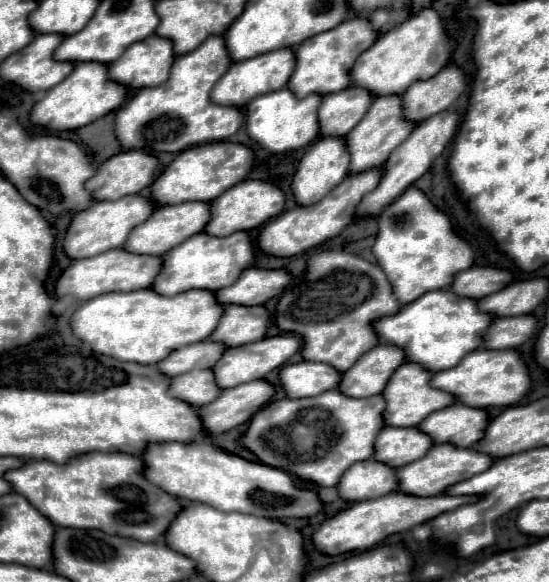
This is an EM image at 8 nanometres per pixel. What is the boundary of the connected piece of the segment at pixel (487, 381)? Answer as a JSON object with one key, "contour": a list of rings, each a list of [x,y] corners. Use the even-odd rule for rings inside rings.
{"contour":[[[477,349],[453,369],[435,373],[431,385],[455,393],[461,403],[471,407],[509,407],[527,397],[533,377],[525,357],[517,349]]]}

